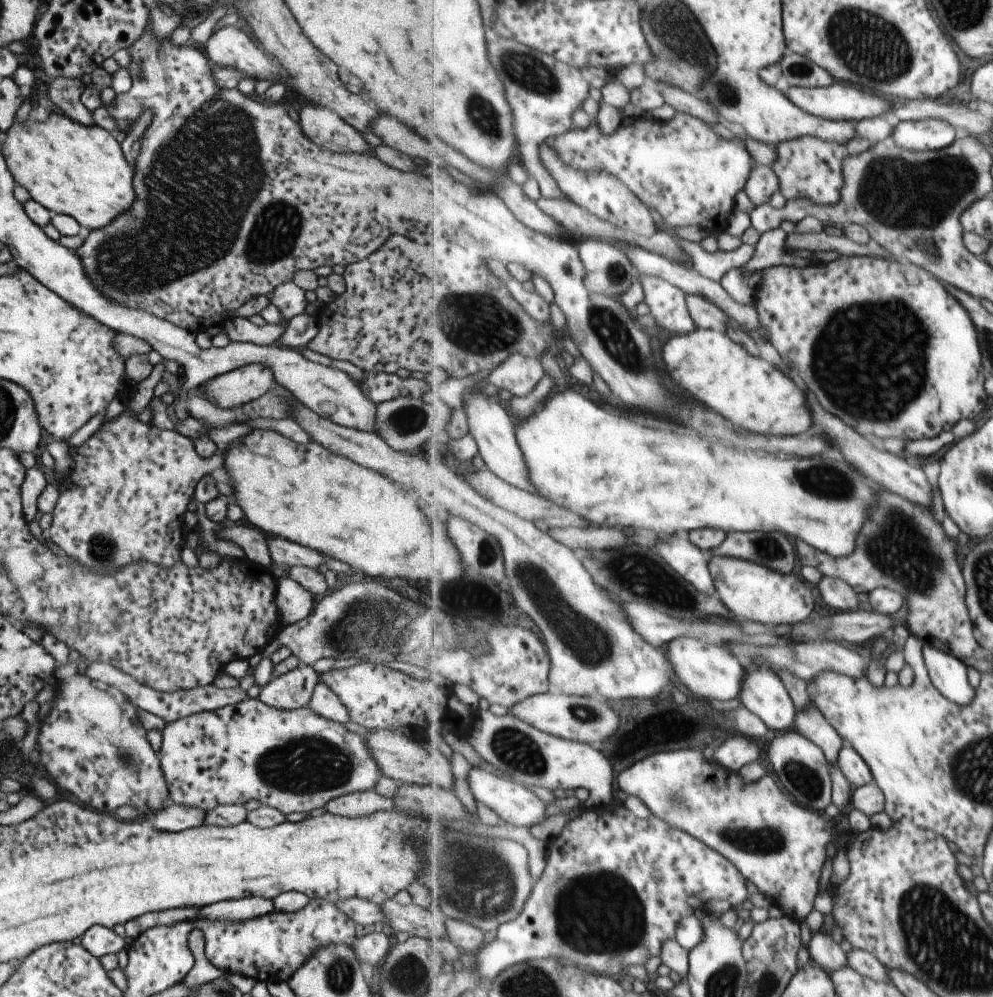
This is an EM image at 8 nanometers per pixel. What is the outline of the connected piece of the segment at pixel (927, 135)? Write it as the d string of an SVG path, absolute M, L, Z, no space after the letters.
M936 118L900 121L891 134L897 146L910 151L941 150L957 140L952 123Z

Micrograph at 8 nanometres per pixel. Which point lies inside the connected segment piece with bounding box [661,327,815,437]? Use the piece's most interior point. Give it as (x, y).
(752, 393)

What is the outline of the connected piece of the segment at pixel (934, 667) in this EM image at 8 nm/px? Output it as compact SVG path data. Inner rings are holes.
M927 644L922 648L922 653L933 684L949 700L966 705L974 699L976 689L969 684L969 666L963 660Z

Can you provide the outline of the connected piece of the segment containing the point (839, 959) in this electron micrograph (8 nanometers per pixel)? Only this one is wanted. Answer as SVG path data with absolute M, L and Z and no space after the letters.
M818 929L812 932L809 944L809 954L811 961L823 967L829 973L846 967L848 964L848 954L835 942L831 933Z

